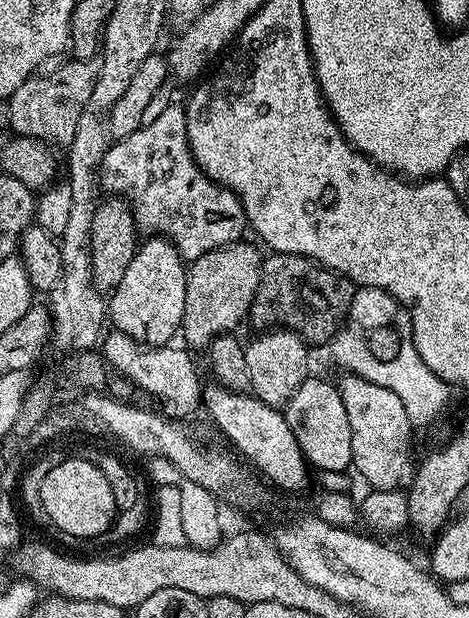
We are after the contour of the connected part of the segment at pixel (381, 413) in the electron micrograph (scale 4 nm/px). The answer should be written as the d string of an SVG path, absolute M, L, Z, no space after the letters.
M351 373L341 374L341 379L338 379L338 386L340 389L340 396L342 397L342 405L346 405L346 415L350 417L350 427L352 429L352 458L354 460L355 470L360 470L360 475L369 484L369 488L377 491L399 491L406 489L412 484L412 479L416 475L418 466L418 455L412 452L412 431L414 431L414 424L410 421L410 417L406 413L406 405L402 405L402 397L398 397L398 393L394 393L390 389L386 389L382 385L374 385L370 381L366 381L362 377Z

